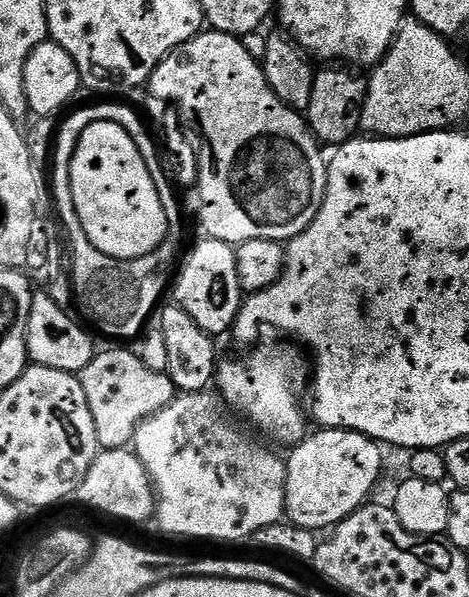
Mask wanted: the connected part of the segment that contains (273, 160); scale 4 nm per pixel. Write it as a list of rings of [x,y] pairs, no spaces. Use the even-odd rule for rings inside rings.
[[[202,31],[198,33],[186,45],[180,45],[175,52],[164,57],[157,64],[155,71],[149,76],[147,82],[148,89],[150,95],[157,100],[157,103],[163,103],[167,99],[181,101],[181,105],[185,105],[185,109],[193,109],[193,113],[197,113],[197,118],[201,121],[201,125],[205,125],[209,150],[205,152],[204,170],[201,173],[201,185],[205,192],[205,202],[199,206],[199,212],[201,212],[201,225],[209,232],[206,234],[212,240],[226,241],[234,247],[247,243],[251,239],[271,239],[272,241],[288,243],[303,231],[307,231],[307,227],[311,227],[315,215],[319,215],[319,207],[325,198],[326,158],[324,156],[321,158],[320,151],[322,152],[322,150],[319,148],[319,142],[310,133],[304,116],[294,111],[291,107],[287,107],[275,96],[265,78],[262,62],[256,61],[247,55],[246,48],[243,47],[243,43],[238,38],[231,36],[230,33],[219,33],[216,31]]]

